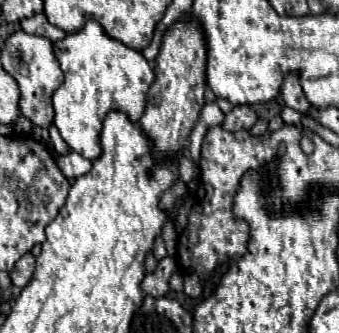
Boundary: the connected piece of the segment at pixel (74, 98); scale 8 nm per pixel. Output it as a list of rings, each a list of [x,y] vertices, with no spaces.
[[[89,20],[81,32],[67,34],[63,40],[55,42],[53,52],[65,74],[65,82],[53,94],[55,126],[71,150],[87,160],[95,160],[101,152],[99,132],[109,110],[119,110],[127,114],[133,124],[139,124],[145,112],[147,90],[155,80],[153,68],[141,52],[107,36],[103,26],[95,20]]]

